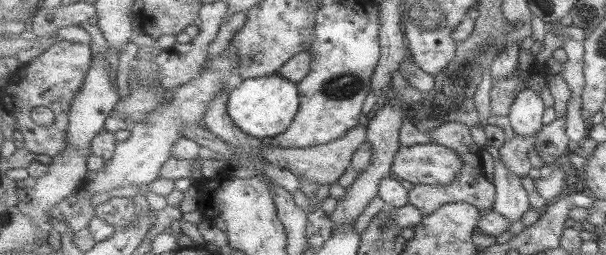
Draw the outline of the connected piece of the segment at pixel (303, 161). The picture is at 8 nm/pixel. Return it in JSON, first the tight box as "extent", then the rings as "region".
{"extent":[261,125,367,184],"region":[[[358,125],[349,130],[342,138],[323,145],[316,145],[306,148],[284,148],[281,145],[263,145],[261,156],[276,166],[287,168],[299,180],[306,180],[308,183],[332,184],[338,182],[348,170],[353,161],[354,155],[362,144],[367,142],[367,127]]]}

